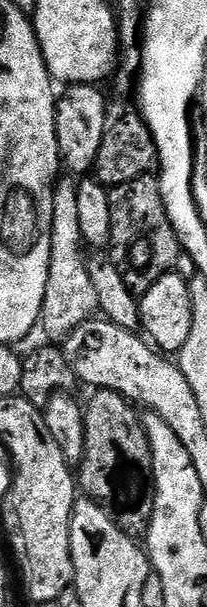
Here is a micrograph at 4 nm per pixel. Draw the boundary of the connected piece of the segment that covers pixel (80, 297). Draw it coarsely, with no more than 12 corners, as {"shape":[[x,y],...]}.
{"shape":[[78,180],[53,188],[40,330],[64,342],[98,312],[79,233]]}

